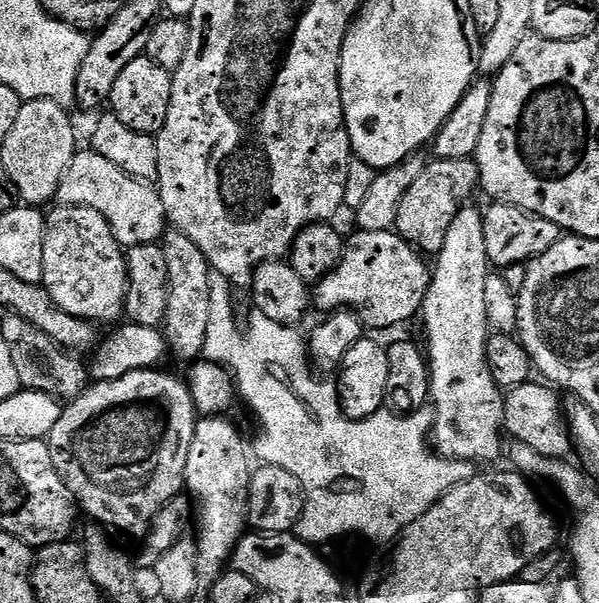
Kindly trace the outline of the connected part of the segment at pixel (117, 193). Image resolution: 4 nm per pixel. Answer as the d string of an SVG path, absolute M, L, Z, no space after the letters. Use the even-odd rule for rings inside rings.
M76 152L73 163L69 163L69 171L65 171L59 184L58 204L89 207L105 215L113 235L124 247L156 244L169 228L165 203L161 203L158 188L136 177L127 176L121 167L113 167L105 155L86 152Z

